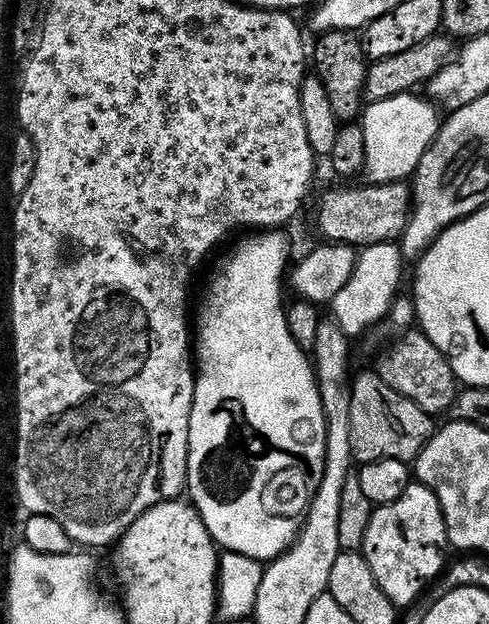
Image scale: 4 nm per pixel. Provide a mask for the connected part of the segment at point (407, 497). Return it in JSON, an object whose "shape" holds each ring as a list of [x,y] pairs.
{"shape":[[[412,480],[396,500],[375,506],[360,552],[368,560],[376,584],[380,584],[388,600],[392,600],[395,607],[405,608],[427,589],[431,580],[443,573],[442,549],[447,546],[440,500],[436,500],[432,488]]]}

